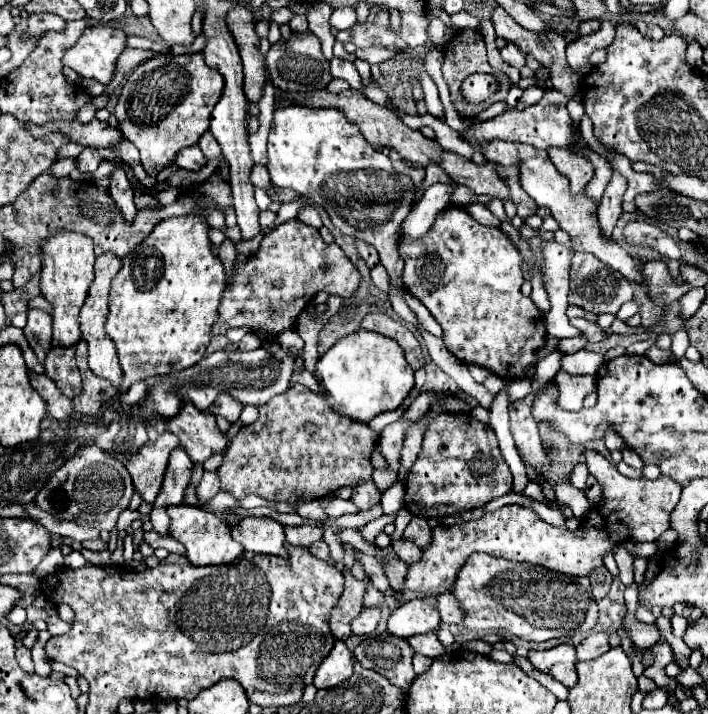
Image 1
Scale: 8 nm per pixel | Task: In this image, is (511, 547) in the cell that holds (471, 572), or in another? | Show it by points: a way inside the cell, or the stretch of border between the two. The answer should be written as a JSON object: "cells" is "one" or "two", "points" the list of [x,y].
{"cells":"two","points":[[451,591],[455,576],[458,576],[459,570],[467,561],[467,558],[475,552],[486,552],[488,555],[503,557],[515,562],[534,564]]}

